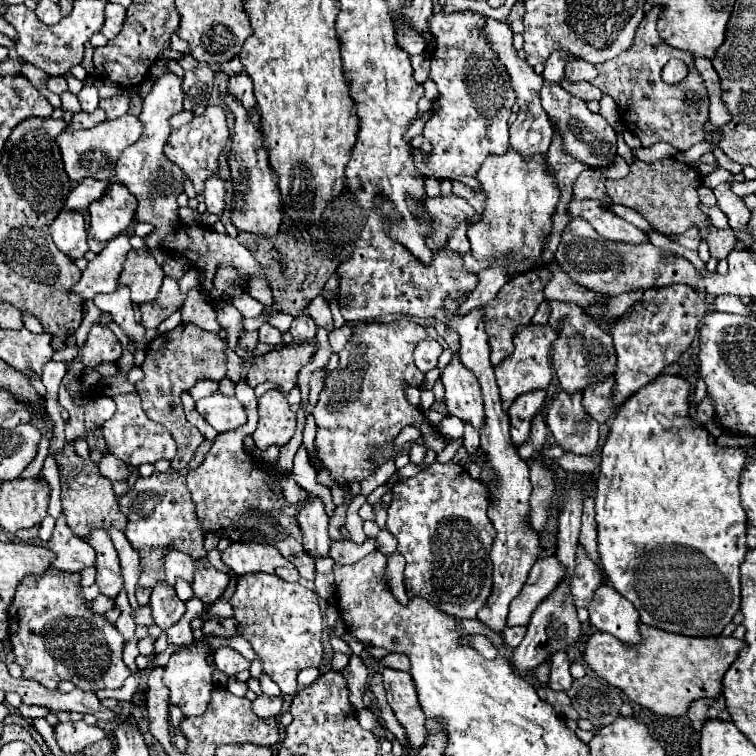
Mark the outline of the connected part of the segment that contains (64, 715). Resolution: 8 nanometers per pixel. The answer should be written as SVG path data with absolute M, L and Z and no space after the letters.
M51 711L61 722L56 724L56 742L62 752L74 754L86 746L104 740L106 732L100 726L88 726L86 722L66 722L70 720L69 712Z

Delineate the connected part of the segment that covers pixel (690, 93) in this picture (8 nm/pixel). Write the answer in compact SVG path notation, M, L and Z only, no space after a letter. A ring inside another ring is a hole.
M654 6L638 26L634 44L618 58L596 66L598 76L592 80L592 84L606 96L614 98L624 128L638 136L644 148L654 146L656 142L668 142L680 152L686 152L694 144L706 140L704 124L708 122L710 100L704 88L704 80L694 66L694 58L688 52L680 52L660 40L656 30L658 14L658 8ZM670 58L678 58L688 66L688 76L678 84L666 84L662 80L662 68Z

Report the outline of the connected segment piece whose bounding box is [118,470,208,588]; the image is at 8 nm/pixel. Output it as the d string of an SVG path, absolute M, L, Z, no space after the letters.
M170 470L166 474L154 472L148 478L138 478L134 486L118 500L118 506L128 518L128 528L124 534L140 556L142 574L138 586L154 588L152 584L166 582L164 556L168 550L179 550L192 558L208 556L204 550L204 528L196 516L186 480L176 470Z

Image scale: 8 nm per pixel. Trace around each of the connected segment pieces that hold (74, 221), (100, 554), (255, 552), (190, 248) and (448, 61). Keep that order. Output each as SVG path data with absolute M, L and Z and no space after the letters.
M62 210L50 226L50 236L58 250L62 250L72 260L82 258L88 252L86 224L80 212Z
M92 530L88 544L96 550L96 586L100 594L108 596L114 604L122 590L122 574L118 564L118 552L104 530Z
M232 542L222 552L222 562L238 576L248 574L248 572L266 572L266 574L276 574L278 578L286 582L298 582L300 578L292 562L288 562L278 552L278 548L272 548L268 544Z
M166 70L152 86L148 96L144 98L142 112L138 120L144 124L144 132L140 138L128 146L128 150L120 156L116 164L116 178L120 184L124 184L138 200L138 210L136 210L136 220L138 222L150 222L156 230L146 238L148 246L162 246L168 252L176 252L178 256L184 256L196 266L198 262L198 272L202 278L202 290L212 298L212 300L228 300L232 302L236 296L246 292L246 284L252 276L264 278L264 272L260 264L254 260L254 256L232 236L228 234L218 234L214 230L206 230L200 226L184 226L180 228L178 220L178 204L176 196L184 190L182 186L182 176L184 172L170 162L162 146L166 144L172 128L170 128L170 116L178 114L182 110L182 78Z
M472 10L440 12L430 18L430 30L436 36L436 50L432 52L430 78L438 84L438 98L432 102L432 118L426 122L424 138L432 144L428 162L418 160L418 170L428 178L460 180L478 190L476 172L490 154L508 150L508 118L516 102L508 72L496 60L488 40L480 36L480 24L486 16Z

